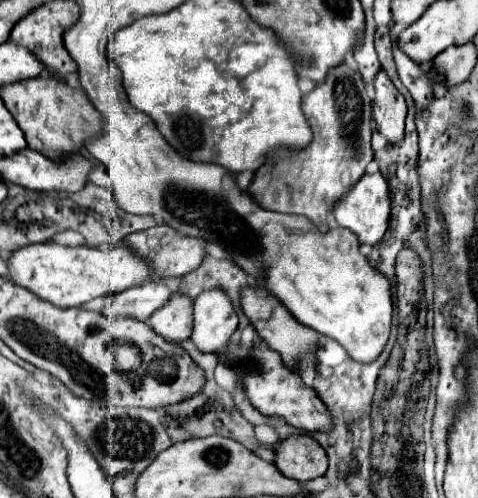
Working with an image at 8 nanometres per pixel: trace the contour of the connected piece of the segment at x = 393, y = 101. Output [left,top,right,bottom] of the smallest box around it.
[374,71,406,145]

